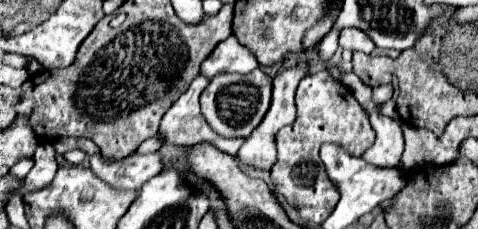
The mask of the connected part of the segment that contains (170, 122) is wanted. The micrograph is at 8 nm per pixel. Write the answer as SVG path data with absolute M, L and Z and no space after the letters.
M199 74L199 76L191 82L189 90L183 92L183 94L179 96L179 100L177 100L177 102L169 108L169 112L163 116L159 132L165 136L167 144L193 146L193 144L207 142L207 144L213 144L213 146L217 146L219 150L223 150L223 152L227 152L227 154L231 154L231 156L237 156L237 150L241 148L243 138L239 138L239 140L229 140L229 138L221 138L221 136L217 136L217 134L209 128L209 124L205 122L205 118L203 118L203 114L201 114L201 110L199 110L199 96L201 96L201 92L209 86L209 82L211 82L211 80L209 80L207 76Z

